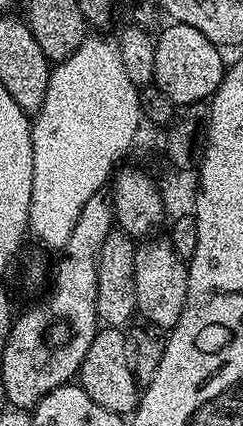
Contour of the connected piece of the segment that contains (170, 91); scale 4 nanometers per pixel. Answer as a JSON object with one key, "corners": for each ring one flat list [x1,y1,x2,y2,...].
{"corners":[[171,21,170,26,166,26,162,31,157,31,154,47,156,48,156,72,154,73,153,85,162,93,169,102,173,102,175,107,181,108,190,106,194,102,206,102,213,98,218,90,218,85,222,82,224,73,224,62,222,66,223,51,214,45,204,32,196,32,183,22]]}

